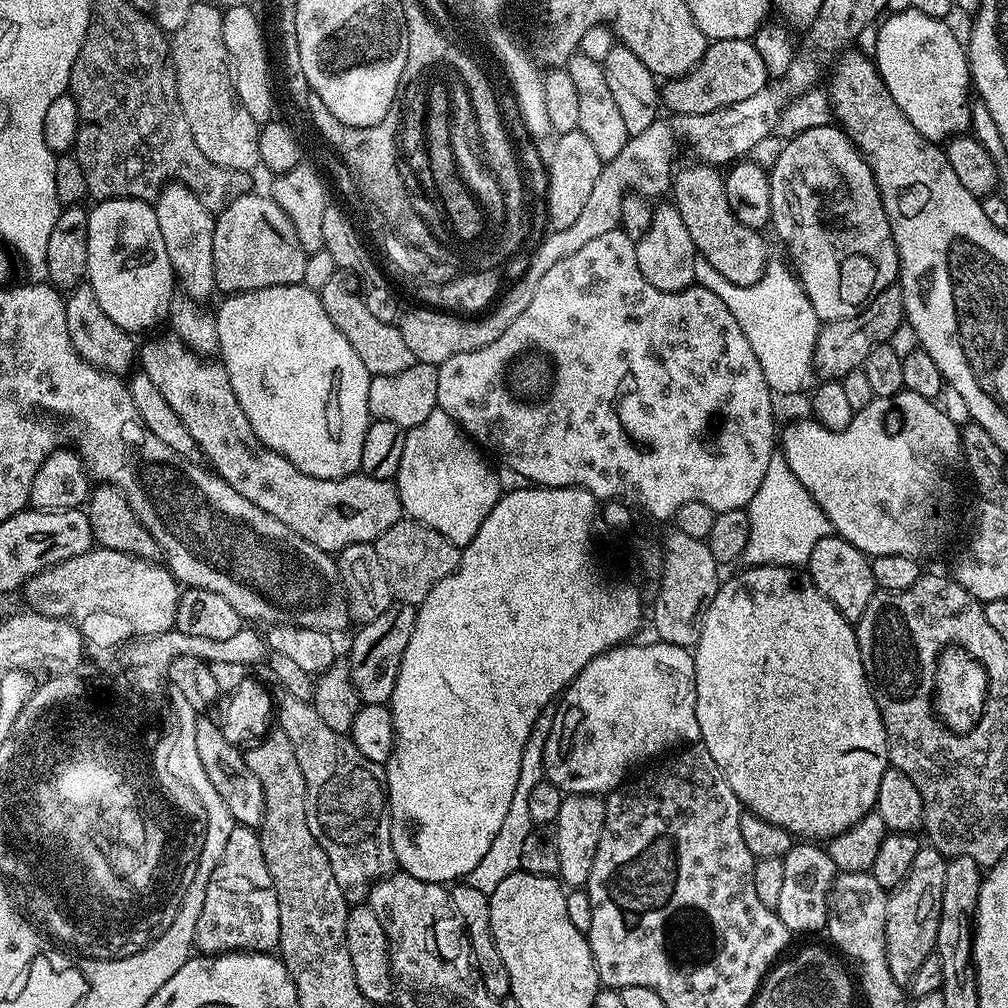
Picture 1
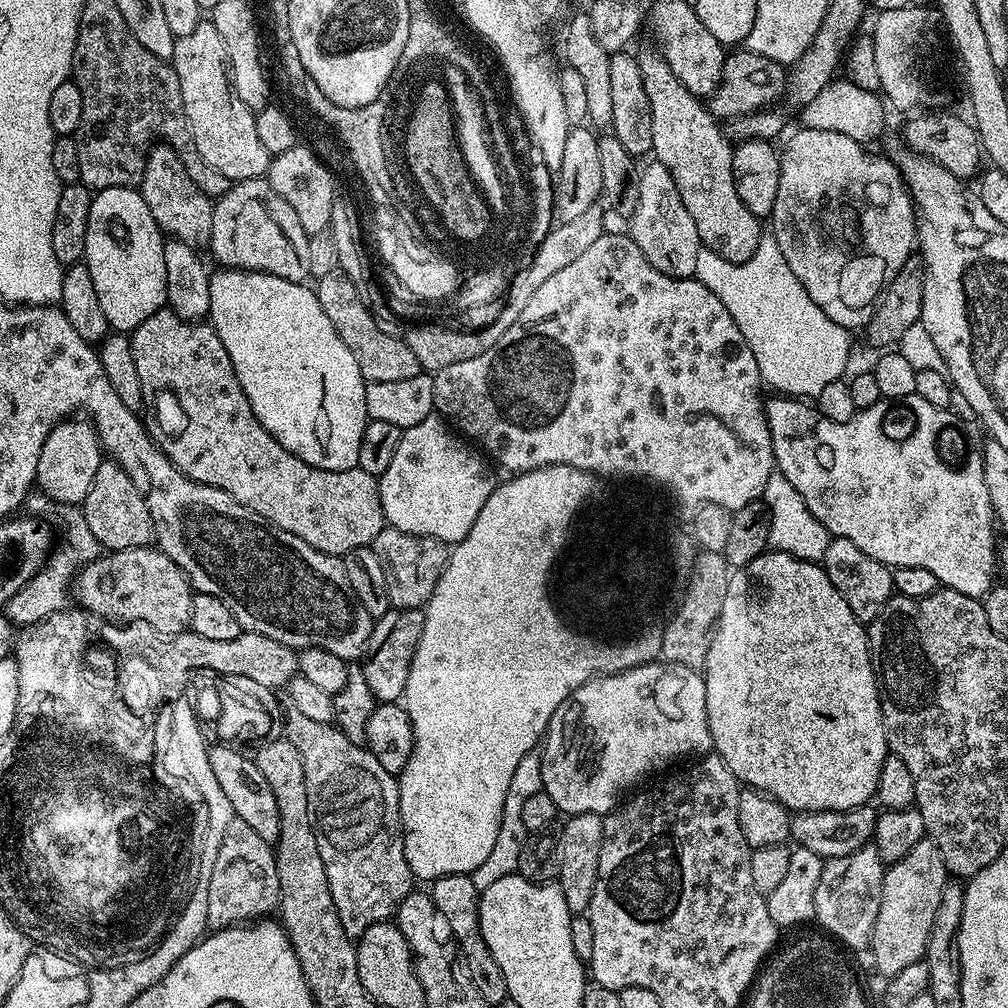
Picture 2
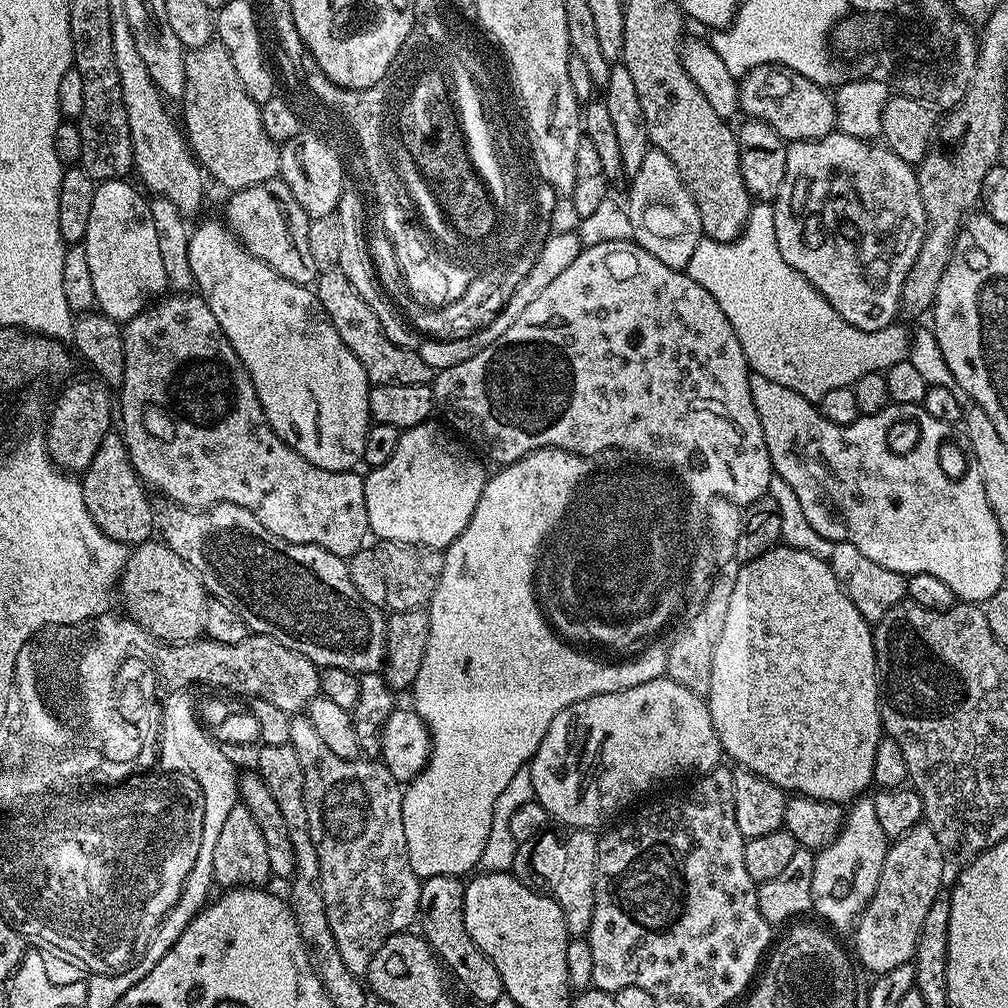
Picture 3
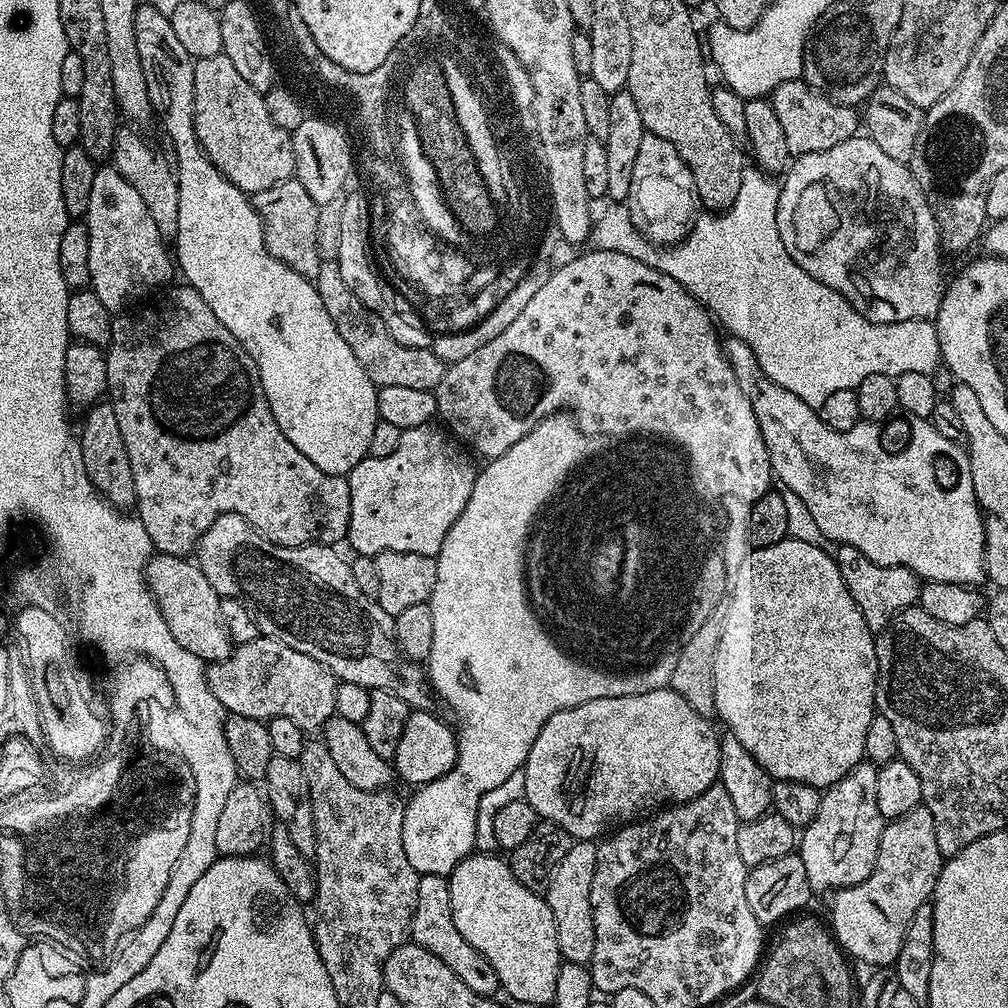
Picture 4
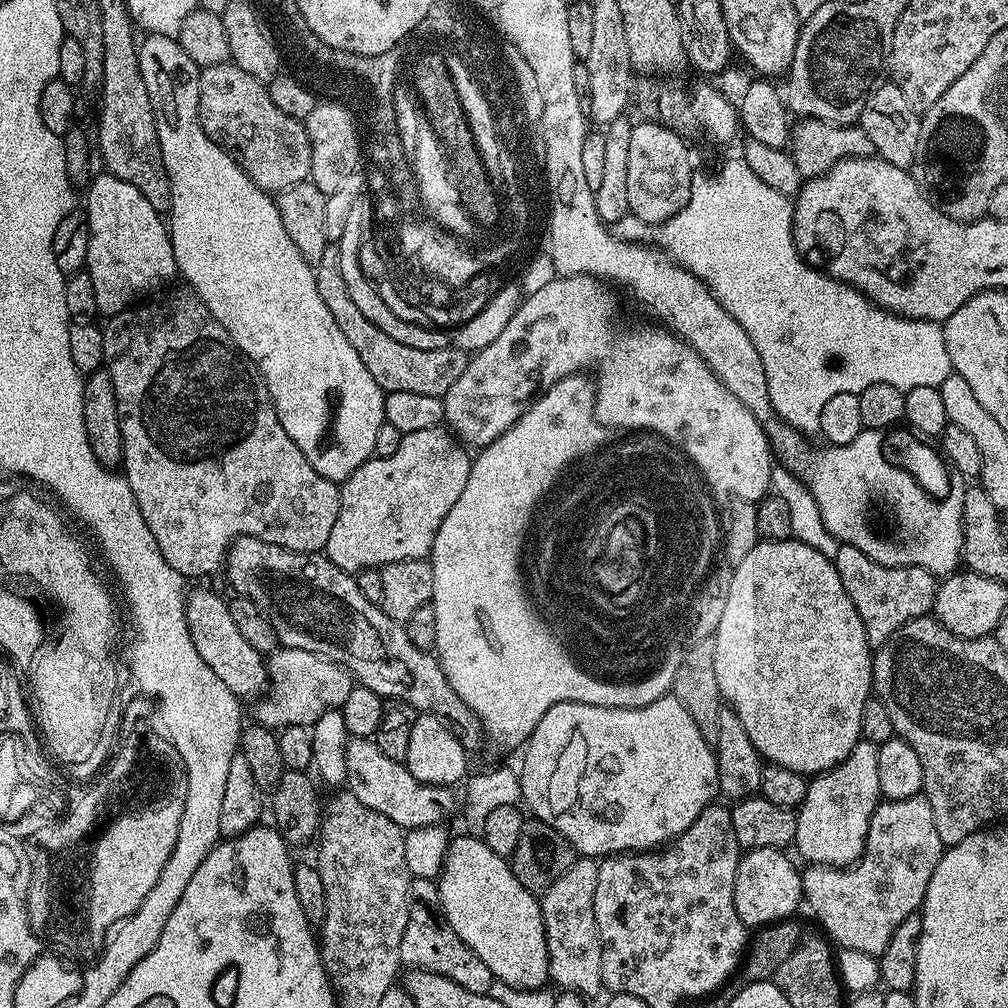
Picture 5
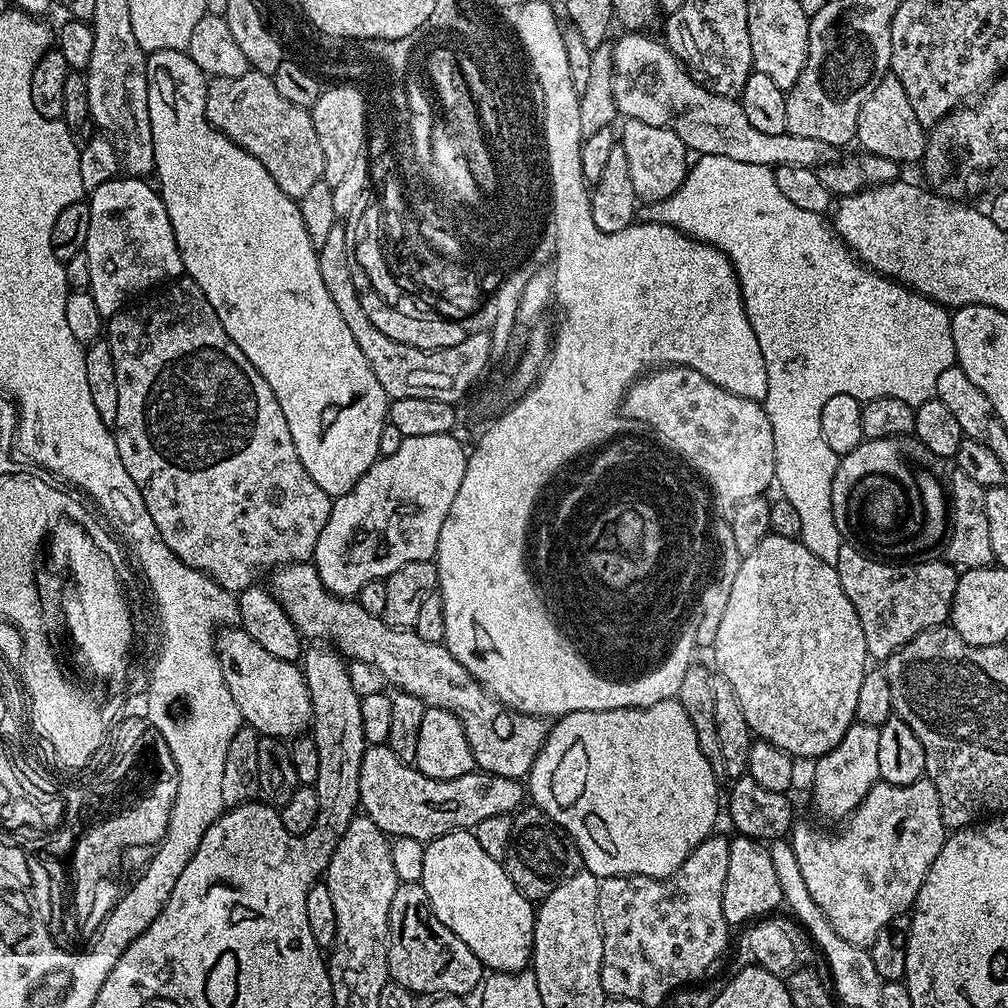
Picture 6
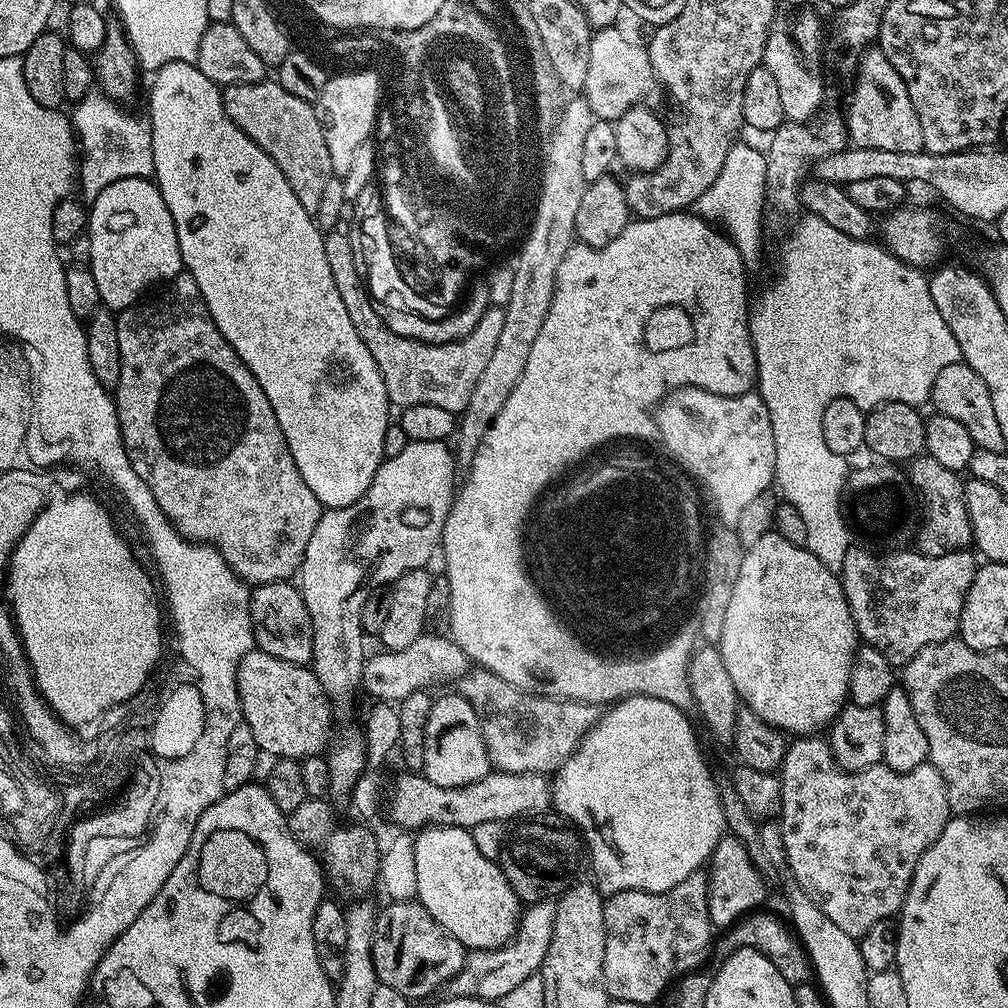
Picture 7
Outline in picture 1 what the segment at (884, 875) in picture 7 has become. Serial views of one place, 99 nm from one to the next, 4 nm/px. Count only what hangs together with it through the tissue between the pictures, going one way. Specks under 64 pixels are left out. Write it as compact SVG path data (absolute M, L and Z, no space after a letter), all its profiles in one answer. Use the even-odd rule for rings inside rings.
M921 846L918 854L914 854L910 874L906 874L899 886L891 889L886 906L886 960L890 962L894 982L907 986L914 974L918 974L922 961L936 951L947 865L948 860L936 848Z

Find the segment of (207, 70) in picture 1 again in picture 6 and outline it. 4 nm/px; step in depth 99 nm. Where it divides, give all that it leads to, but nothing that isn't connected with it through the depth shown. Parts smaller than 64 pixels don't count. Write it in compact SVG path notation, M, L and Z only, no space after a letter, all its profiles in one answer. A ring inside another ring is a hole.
M249 70L238 78L211 77L204 116L223 136L254 154L290 199L299 202L314 182L324 179L322 145L318 143L311 111L286 102L271 76Z

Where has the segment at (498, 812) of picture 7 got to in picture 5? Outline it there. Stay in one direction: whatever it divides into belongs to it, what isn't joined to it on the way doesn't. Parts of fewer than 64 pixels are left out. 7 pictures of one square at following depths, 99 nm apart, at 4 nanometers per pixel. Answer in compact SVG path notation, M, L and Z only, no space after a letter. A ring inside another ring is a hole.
M353 736L349 739L348 745L346 746L346 774L348 775L348 779L346 781L347 791L352 792L354 794L354 798L358 798L358 802L362 802L362 806L370 806L372 810L378 810L380 814L386 814L386 818L390 818L390 822L394 822L400 828L405 830L425 828L431 824L443 825L445 823L444 819L446 819L447 816L455 810L455 808L456 811L458 808L458 796L456 798L455 794L452 793L455 791L453 791L451 787L442 784L423 784L422 782L418 782L418 778L414 778L414 774L410 774L410 770L403 762L395 760L394 758L386 758L386 754L382 754L382 750L378 750L375 739L366 736Z

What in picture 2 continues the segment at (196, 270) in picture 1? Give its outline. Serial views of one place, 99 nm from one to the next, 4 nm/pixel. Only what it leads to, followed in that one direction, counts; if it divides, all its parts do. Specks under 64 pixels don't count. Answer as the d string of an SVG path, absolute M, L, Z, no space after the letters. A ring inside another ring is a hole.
M160 142L149 148L148 156L144 159L144 177L138 191L146 206L150 206L150 214L154 214L154 222L161 233L197 250L208 248L213 201L205 192L198 190L198 186L194 186L194 178L186 174L182 158L178 158L169 144Z

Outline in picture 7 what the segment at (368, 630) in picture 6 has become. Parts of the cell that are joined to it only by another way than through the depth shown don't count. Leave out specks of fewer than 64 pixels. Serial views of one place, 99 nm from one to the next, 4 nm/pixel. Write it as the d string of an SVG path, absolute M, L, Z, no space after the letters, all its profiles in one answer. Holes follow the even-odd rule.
M479 666L458 681L458 692L474 706L474 714L478 714L488 762L497 772L559 772L602 715L595 704L557 700L554 696L527 692Z

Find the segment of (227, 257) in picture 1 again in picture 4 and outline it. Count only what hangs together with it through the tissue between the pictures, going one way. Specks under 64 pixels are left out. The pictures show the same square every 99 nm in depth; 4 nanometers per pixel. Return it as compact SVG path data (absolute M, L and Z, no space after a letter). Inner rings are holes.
M295 178L286 182L278 182L270 186L270 190L262 190L251 197L258 218L262 222L266 250L278 262L290 266L302 278L315 282L320 269L320 251L318 250L318 210L320 205L306 194L306 186Z

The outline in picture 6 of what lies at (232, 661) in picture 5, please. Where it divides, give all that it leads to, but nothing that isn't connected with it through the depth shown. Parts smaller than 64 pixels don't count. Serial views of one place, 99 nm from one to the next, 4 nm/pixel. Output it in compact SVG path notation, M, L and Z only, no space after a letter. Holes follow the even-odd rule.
M239 626L221 627L219 631L217 631L214 639L216 642L216 657L222 666L222 678L226 678L226 690L230 690L230 695L234 697L234 706L238 706L240 719L245 725L247 725L247 727L253 728L255 732L259 732L261 736L275 736L277 738L295 738L309 731L310 725L314 720L314 702L308 693L308 683L304 681L303 671L301 671L293 661L274 658L274 654L269 654L267 650L262 650L262 646L258 646L258 642L254 642L254 638L250 638L250 634L246 634L243 628Z

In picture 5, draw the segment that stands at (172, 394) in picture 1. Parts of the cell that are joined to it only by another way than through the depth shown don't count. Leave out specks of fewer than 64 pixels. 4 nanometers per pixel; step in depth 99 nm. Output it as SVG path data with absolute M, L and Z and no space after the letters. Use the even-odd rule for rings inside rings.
M187 286L172 287L165 287L139 302L129 304L118 314L107 317L103 325L103 367L114 382L118 422L122 430L122 475L134 494L134 502L138 502L138 510L142 510L142 518L146 518L146 526L150 526L150 534L154 534L154 542L158 542L158 550L162 550L162 558L166 558L166 562L170 562L170 566L174 566L180 576L191 578L212 576L216 571L219 573L224 567L229 544L239 536L262 538L262 542L270 542L274 546L282 546L295 552L320 552L327 549L330 530L334 530L334 522L338 522L340 509L340 489L337 481L318 474L318 470L310 466L306 454L298 450L294 438L290 438L290 434L282 430L282 422L278 422L276 407L262 374L253 360L237 346L234 338L230 338L226 326L222 326L222 322L218 322L218 318L210 314L206 302L202 302L202 298L198 298L198 294Z

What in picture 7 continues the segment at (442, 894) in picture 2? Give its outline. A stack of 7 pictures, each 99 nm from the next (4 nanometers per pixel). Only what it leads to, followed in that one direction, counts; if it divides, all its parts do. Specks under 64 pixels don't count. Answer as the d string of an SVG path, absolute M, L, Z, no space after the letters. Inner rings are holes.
M398 900L385 905L384 909L379 909L372 943L377 981L398 990L398 994L408 997L412 1002L439 988L441 991L458 974L458 970L464 968L464 945L441 924L434 922L434 918L420 905L419 900Z

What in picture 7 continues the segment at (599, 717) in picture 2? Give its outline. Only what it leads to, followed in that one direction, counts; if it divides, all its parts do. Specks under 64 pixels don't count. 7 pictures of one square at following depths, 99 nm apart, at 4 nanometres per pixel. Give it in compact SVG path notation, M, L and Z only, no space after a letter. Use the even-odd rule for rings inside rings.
M627 696L625 700L618 700L611 705L597 720L596 724L584 736L584 741L576 747L576 753L560 767L551 781L552 802L555 811L563 816L569 824L584 838L587 855L590 857L590 868L596 871L594 883L601 893L611 894L626 890L642 890L643 892L665 892L678 882L686 882L690 874L701 871L711 861L714 846L726 834L720 789L716 786L716 776L708 769L704 756L700 753L700 744L696 741L696 732L688 721L689 713L685 709L674 706L662 698L649 696Z

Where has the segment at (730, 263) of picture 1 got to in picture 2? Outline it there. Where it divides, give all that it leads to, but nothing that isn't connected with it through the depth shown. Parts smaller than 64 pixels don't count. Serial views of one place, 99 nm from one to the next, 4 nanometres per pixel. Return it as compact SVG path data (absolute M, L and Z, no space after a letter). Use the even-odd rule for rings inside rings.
M649 50L639 53L636 61L638 70L642 70L646 98L650 101L651 155L670 170L670 178L674 178L674 186L678 186L682 206L686 206L690 218L694 218L701 245L726 262L746 262L746 258L758 250L762 220L750 214L742 198L738 198L732 169L733 145L728 144L729 137L726 134L724 137L721 125L708 111L705 101L678 82L659 52Z

